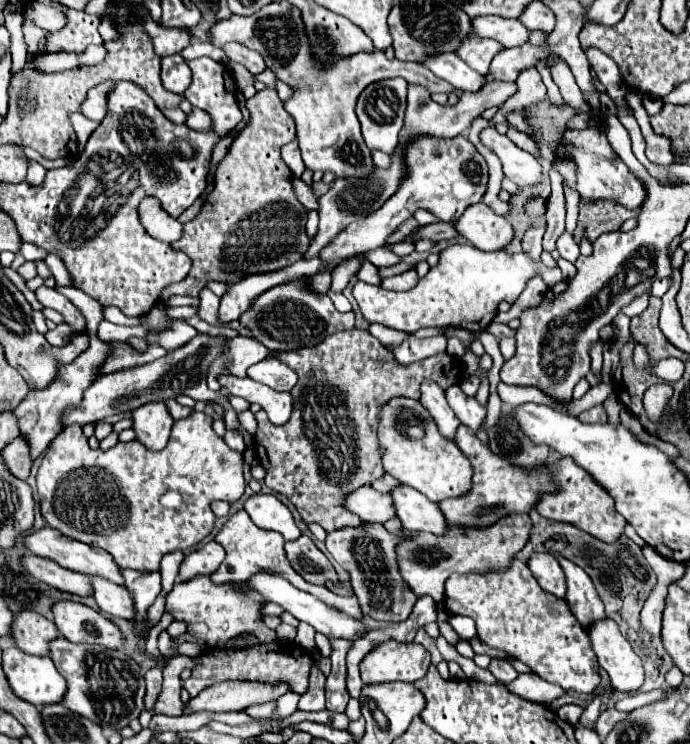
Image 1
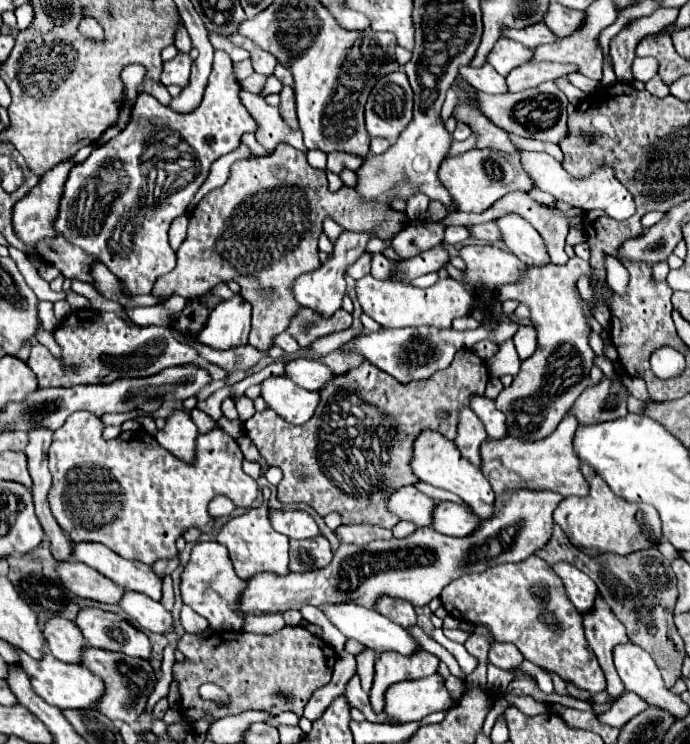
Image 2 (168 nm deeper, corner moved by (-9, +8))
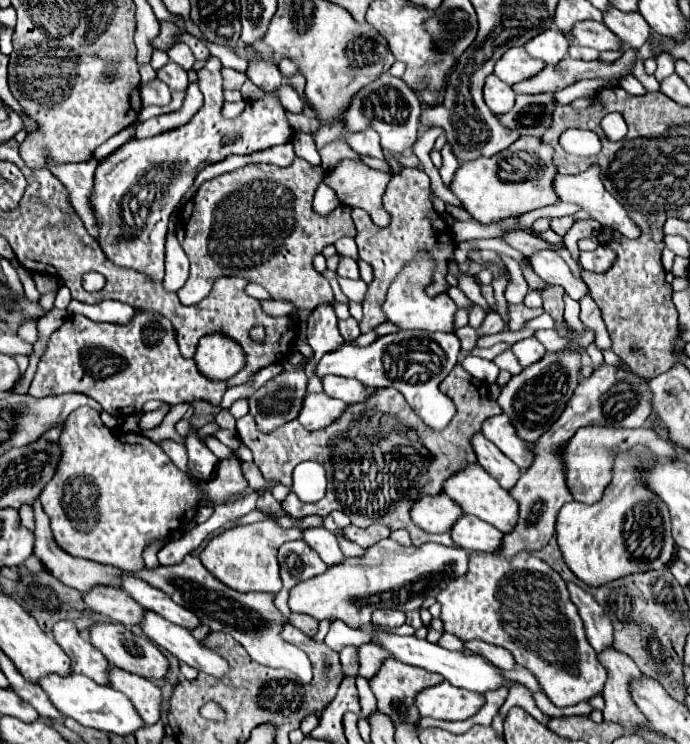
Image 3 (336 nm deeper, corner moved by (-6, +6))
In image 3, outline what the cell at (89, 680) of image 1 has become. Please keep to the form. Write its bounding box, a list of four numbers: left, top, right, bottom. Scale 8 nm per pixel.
[108,667,162,725]

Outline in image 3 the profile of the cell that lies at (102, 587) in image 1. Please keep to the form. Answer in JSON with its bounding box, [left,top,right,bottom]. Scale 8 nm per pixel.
[140,611,228,677]

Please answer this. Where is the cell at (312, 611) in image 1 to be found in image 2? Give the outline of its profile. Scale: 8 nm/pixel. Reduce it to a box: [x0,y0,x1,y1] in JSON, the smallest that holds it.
[321,603,421,657]

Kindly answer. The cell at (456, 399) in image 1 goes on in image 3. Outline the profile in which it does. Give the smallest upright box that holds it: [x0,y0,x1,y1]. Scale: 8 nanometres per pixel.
[482,415,532,469]

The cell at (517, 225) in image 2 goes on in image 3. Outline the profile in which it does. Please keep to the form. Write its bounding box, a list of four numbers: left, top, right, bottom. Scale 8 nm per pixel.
[528,249,586,301]

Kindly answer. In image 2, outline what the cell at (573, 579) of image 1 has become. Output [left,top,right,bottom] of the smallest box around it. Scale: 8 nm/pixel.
[583,597,627,699]

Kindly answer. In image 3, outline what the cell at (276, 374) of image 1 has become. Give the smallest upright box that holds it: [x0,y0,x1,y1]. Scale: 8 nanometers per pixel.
[320,375,368,403]

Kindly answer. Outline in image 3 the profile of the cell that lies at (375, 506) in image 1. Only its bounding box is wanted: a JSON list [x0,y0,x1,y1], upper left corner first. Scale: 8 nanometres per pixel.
[410,493,462,533]

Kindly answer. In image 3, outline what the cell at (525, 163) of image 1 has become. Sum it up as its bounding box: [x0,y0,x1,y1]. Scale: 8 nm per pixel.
[554,165,640,239]

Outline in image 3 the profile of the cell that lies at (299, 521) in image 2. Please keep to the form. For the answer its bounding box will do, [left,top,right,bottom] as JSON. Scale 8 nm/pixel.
[302,527,344,565]

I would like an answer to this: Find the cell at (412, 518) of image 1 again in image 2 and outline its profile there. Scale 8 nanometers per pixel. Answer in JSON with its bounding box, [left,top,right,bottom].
[435,501,479,537]

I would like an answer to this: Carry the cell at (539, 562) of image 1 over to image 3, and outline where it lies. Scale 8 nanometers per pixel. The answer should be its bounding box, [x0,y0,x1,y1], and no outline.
[568,583,612,651]

